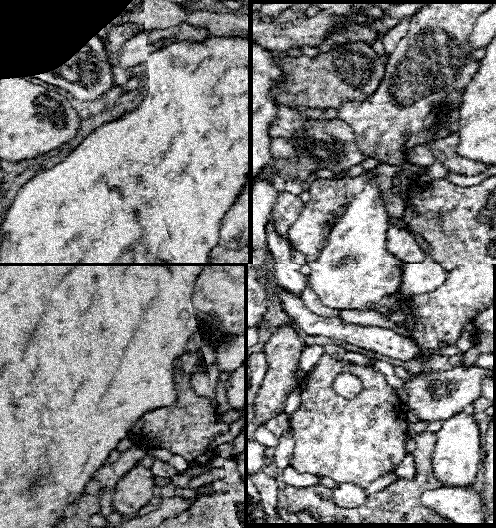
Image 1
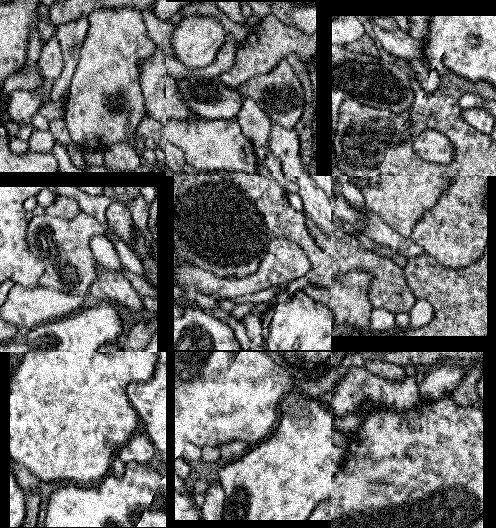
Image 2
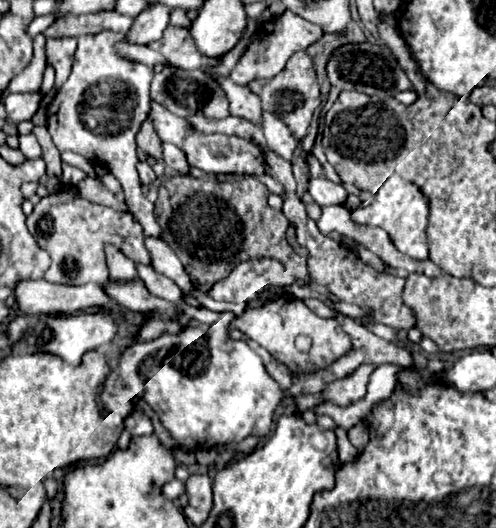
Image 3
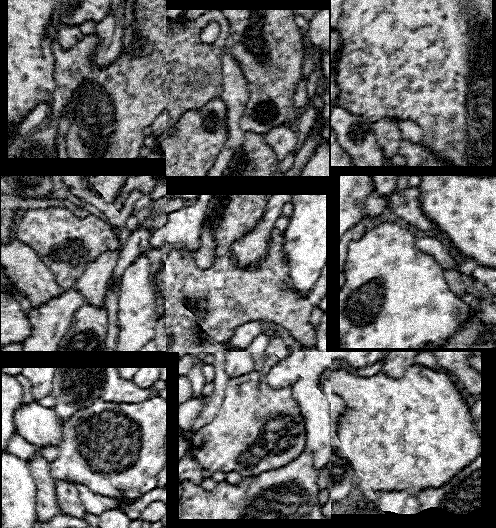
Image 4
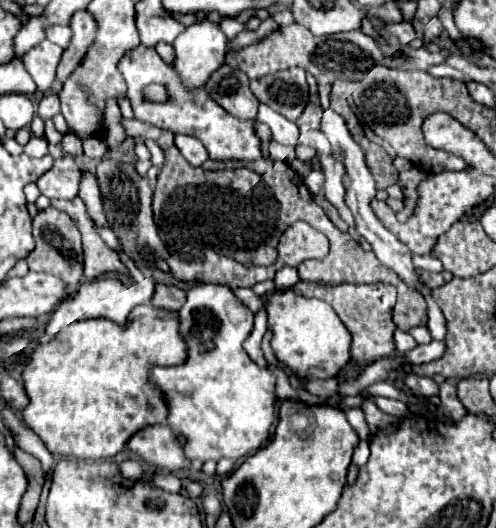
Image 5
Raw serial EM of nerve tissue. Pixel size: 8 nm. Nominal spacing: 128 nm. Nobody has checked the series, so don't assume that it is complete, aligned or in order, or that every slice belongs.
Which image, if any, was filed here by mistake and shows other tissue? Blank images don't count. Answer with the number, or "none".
1

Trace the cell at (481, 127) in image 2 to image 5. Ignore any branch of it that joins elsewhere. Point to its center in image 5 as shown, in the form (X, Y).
(480, 94)

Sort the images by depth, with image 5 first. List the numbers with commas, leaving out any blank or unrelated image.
5, 2, 3, 4

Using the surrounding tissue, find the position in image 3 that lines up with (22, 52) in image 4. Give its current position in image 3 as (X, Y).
(469, 64)

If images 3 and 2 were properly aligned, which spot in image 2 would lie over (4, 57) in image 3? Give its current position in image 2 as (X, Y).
(10, 51)

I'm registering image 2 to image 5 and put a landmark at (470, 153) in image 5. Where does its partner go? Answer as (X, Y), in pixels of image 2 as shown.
(465, 166)

